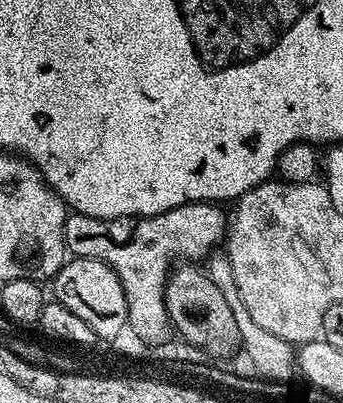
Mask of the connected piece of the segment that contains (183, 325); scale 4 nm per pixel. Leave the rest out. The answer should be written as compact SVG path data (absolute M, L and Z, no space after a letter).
M184 261L171 270L165 287L165 307L173 330L175 327L188 344L208 351L214 357L222 357L237 346L239 326L232 309L209 272L201 266Z

